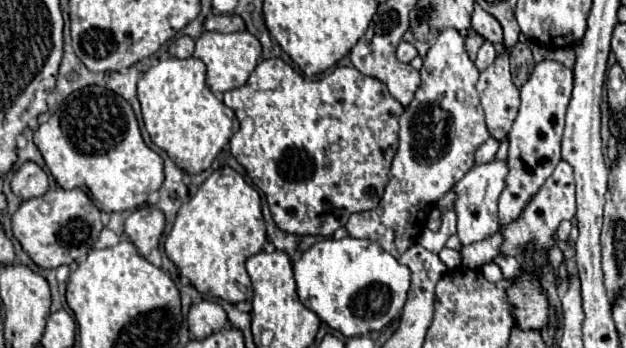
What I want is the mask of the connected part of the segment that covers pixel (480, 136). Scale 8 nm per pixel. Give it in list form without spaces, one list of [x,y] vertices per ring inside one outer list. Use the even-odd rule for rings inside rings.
[[[456,29],[440,31],[440,35],[434,39],[434,43],[424,59],[420,77],[422,77],[422,85],[416,91],[416,97],[410,103],[410,107],[406,107],[404,115],[400,117],[400,147],[392,161],[390,181],[386,185],[380,205],[374,211],[352,215],[350,221],[346,223],[346,229],[352,237],[370,239],[396,259],[412,245],[412,241],[416,239],[416,235],[420,231],[420,225],[424,225],[424,219],[428,219],[430,211],[436,207],[436,199],[440,199],[440,195],[448,193],[450,187],[456,181],[460,181],[468,169],[474,167],[476,149],[490,137],[486,123],[484,123],[484,111],[480,107],[480,97],[476,91],[478,69],[470,61],[468,53],[464,49],[464,37]]]

